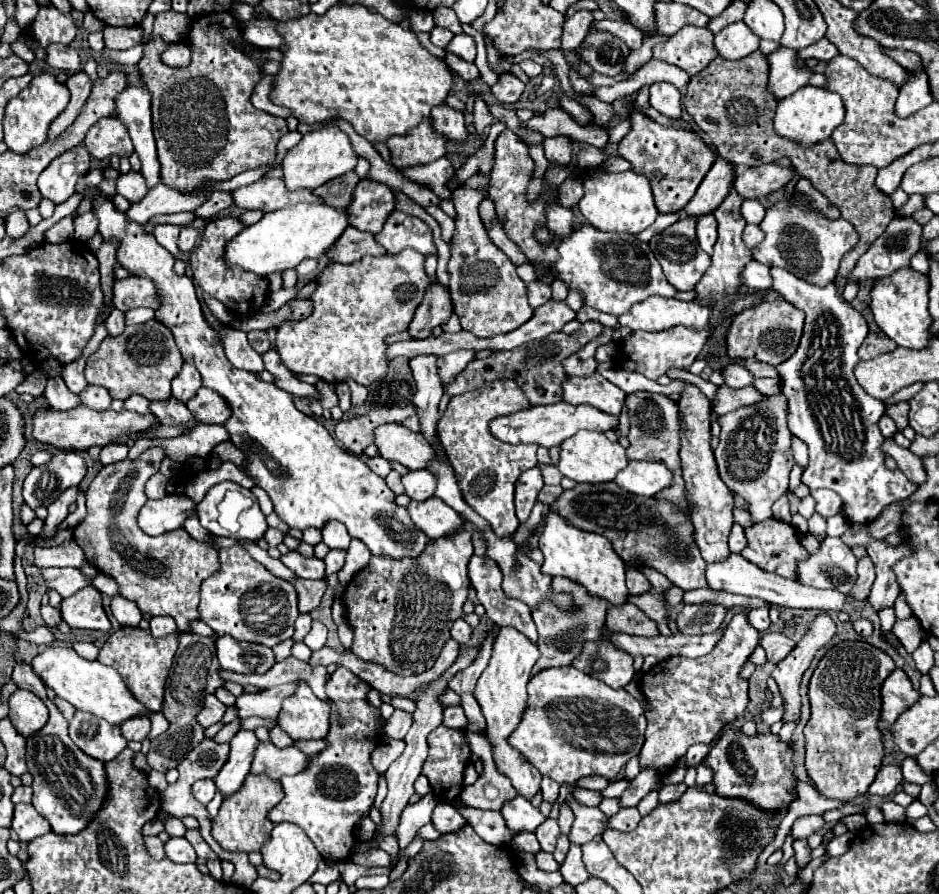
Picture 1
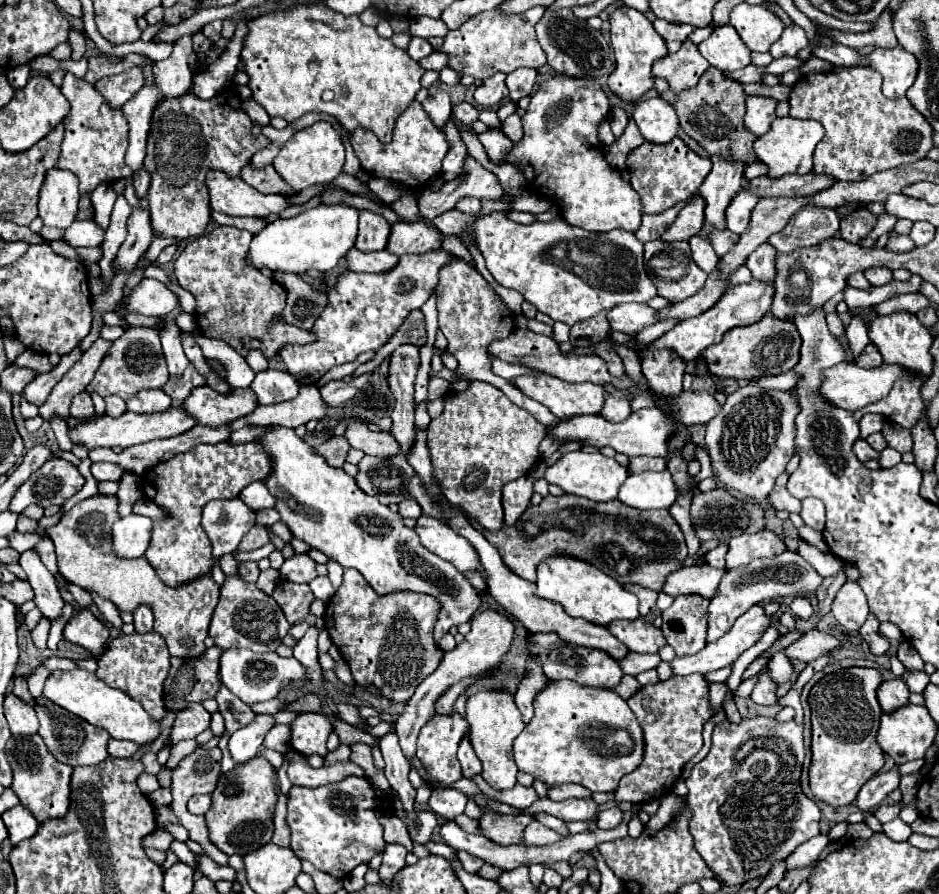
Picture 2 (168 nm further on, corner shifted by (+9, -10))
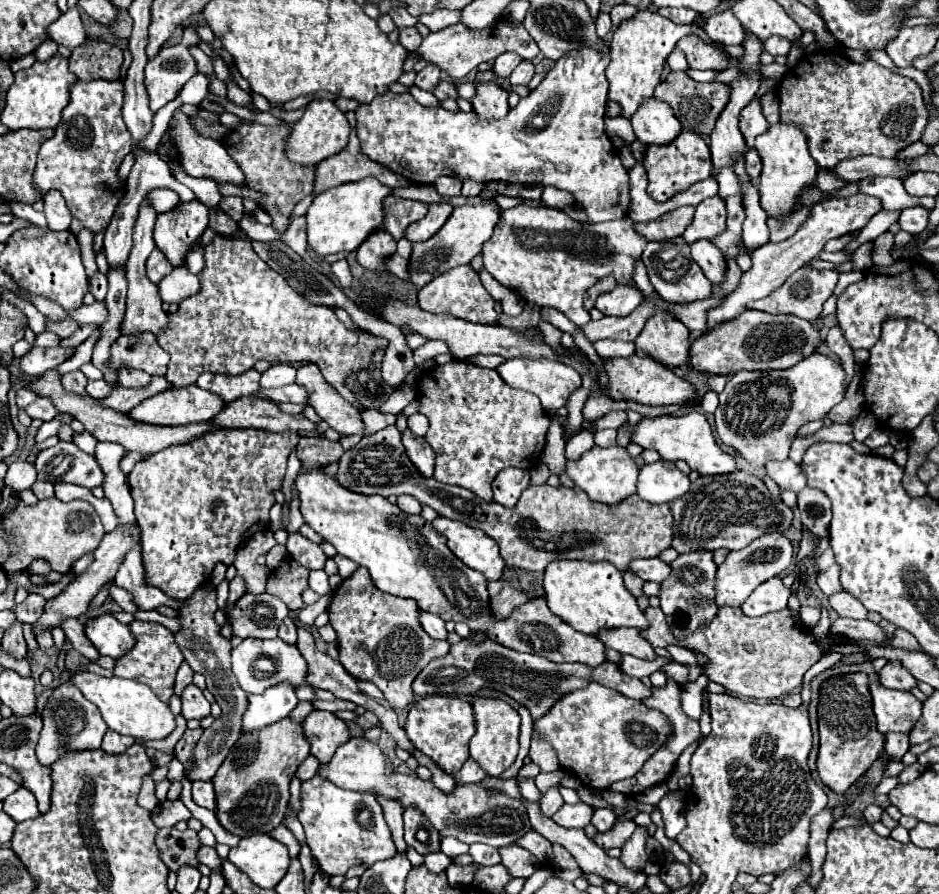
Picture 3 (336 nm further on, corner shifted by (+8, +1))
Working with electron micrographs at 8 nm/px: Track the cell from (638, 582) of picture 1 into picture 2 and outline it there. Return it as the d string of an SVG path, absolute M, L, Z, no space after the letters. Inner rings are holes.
M627 584L625 590L635 594L639 598L639 614L643 618L649 618L657 612L657 592L647 590L647 588L637 588L635 584Z

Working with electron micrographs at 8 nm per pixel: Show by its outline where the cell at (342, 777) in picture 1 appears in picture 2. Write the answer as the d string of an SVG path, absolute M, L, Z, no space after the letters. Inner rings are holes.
M347 776L341 782L331 782L319 788L293 786L287 800L287 826L291 830L291 850L301 858L311 862L317 870L327 872L335 878L345 878L357 864L369 862L373 854L385 850L383 828L373 814L373 790L367 778Z

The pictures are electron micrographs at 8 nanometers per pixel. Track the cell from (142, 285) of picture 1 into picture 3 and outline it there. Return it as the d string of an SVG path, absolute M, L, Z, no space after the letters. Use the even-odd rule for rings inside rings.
M174 269L158 285L160 297L166 303L180 303L200 291L200 279L186 269Z

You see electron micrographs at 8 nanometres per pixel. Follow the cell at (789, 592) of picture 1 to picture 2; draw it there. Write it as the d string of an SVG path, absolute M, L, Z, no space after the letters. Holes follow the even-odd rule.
M705 560L695 566L681 568L665 580L665 594L671 596L683 596L683 594L697 594L707 600L717 596L721 578L725 576L725 570L709 566Z

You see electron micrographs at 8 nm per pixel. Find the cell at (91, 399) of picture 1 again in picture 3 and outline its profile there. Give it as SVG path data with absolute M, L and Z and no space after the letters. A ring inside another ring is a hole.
M72 371L72 373L66 373L62 377L62 385L70 393L84 393L86 395L86 391L84 391L86 383L88 383L88 379L86 379L86 375L82 371Z

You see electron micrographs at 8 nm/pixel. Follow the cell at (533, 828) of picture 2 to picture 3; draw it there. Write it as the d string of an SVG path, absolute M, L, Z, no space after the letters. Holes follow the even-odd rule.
M564 803L562 807L560 807L560 811L558 813L554 813L554 821L558 823L558 825L562 825L562 827L566 827L566 829L584 829L588 823L590 823L590 817L592 817L592 813L594 813L594 809L590 807L590 805L586 805L586 803L576 803L576 805L568 805L568 803Z

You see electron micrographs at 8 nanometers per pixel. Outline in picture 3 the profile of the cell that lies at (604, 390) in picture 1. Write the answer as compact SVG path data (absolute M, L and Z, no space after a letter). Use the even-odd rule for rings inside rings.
M512 357L512 359L506 359L502 365L496 367L496 371L500 373L500 377L514 389L522 389L522 391L530 391L534 395L540 397L542 401L542 407L554 415L560 407L566 405L568 401L568 395L580 387L580 373L574 371L572 367L560 363L560 361L550 361L550 359L530 359L530 357Z

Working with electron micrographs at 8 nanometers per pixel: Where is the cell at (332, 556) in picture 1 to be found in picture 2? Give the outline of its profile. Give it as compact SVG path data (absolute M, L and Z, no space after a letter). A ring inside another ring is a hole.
M317 576L315 580L309 582L309 586L311 586L315 598L319 598L323 602L327 602L335 592L335 588L333 588L333 584L331 584L331 580L327 576Z

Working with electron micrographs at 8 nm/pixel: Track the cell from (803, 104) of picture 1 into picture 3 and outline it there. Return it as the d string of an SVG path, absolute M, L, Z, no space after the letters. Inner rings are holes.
M776 123L768 129L768 133L760 135L756 139L754 149L758 151L762 159L762 175L760 175L760 205L768 213L768 217L784 221L790 213L802 207L798 199L802 199L802 193L814 183L818 165L810 157L806 149L806 139L804 133L796 125L782 125Z

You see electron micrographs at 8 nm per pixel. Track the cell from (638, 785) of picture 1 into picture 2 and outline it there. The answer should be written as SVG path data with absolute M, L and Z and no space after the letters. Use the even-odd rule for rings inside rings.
M611 806L611 808L607 808L607 810L601 810L599 812L599 818L597 818L597 826L599 828L615 828L615 826L619 826L623 822L623 812L621 812L621 808L619 806Z

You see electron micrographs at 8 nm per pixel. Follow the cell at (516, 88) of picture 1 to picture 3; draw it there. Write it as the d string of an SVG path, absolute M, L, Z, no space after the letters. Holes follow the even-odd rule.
M502 53L500 57L496 57L496 63L494 63L494 73L498 77L510 77L510 73L516 69L516 65L520 63L520 57L516 53Z

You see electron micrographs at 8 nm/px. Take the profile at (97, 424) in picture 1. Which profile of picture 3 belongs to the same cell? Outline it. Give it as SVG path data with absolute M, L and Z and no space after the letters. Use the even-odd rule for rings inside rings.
M198 385L182 387L182 389L168 389L160 395L154 395L146 401L142 401L138 407L130 411L130 417L136 421L146 421L146 423L156 423L156 425L188 425L188 423L202 423L214 419L222 409L226 407L226 401L218 397L216 393L204 391Z

